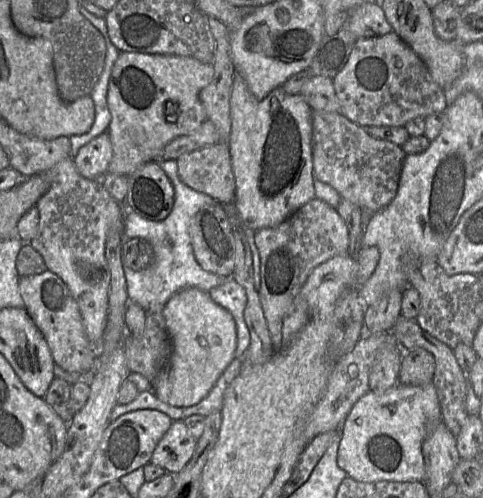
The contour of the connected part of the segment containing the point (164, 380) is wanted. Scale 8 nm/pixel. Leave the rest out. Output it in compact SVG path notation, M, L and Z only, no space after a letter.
M185 288L176 292L166 303L162 314L172 352L166 369L152 382L152 391L171 406L193 406L209 394L235 358L235 320L230 312L212 300L209 292L198 288Z

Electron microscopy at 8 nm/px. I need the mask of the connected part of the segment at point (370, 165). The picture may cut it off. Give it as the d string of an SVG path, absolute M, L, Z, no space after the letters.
M312 110L312 159L313 159L313 176L314 178L327 183L332 186L341 196L342 199L346 199L357 206L362 210L367 211L368 213L375 213L383 208L385 208L396 196L400 175L402 171L402 166L404 159L407 155L403 151L401 146L398 146L392 142L376 139L371 137L365 128L359 126L358 124L351 122L347 117L342 113L333 113L333 112L324 112Z

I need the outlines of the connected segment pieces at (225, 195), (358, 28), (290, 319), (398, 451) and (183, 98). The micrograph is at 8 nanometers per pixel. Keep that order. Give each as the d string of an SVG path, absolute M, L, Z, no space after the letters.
M227 143L184 153L176 162L178 176L185 185L221 204L234 203L235 178Z
M364 3L349 16L349 29L357 37L370 38L386 35L392 31L379 3Z
M315 197L275 227L254 230L254 242L260 255L260 289L264 316L275 350L287 346L308 324L311 310L302 295L302 288L311 272L323 262L349 252L349 231L336 209Z
M432 382L422 386L401 385L380 391L366 392L351 408L340 425L337 464L348 477L359 482L424 482L426 471L422 444L431 427L442 421L436 389Z
M120 52L112 68L107 92L111 114L107 133L113 150L107 172L129 176L144 164L159 160L170 141L198 129L207 120L199 94L210 83L213 73L214 61L212 64L186 56Z

